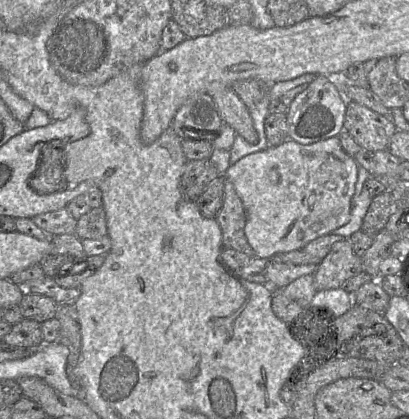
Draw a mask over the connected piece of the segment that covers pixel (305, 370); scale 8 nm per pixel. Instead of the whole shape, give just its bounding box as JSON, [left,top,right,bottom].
[289,305,338,384]

